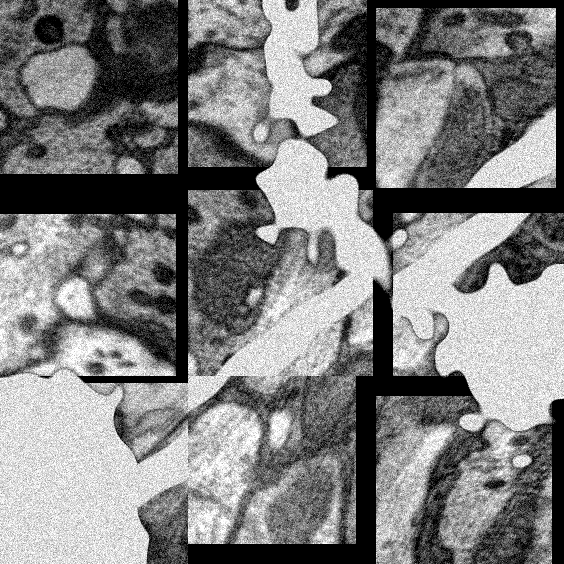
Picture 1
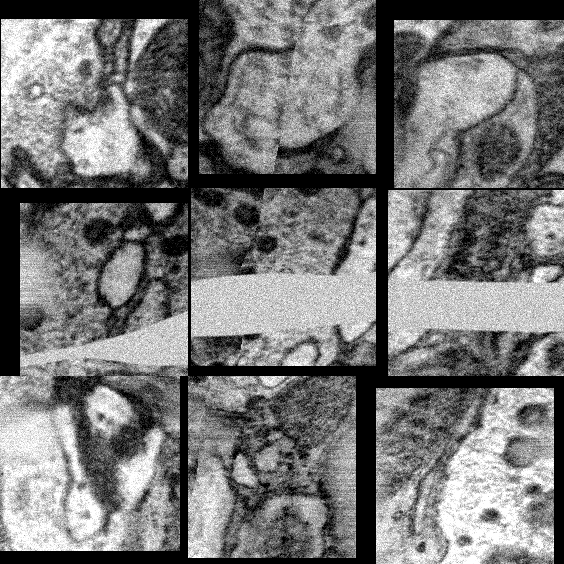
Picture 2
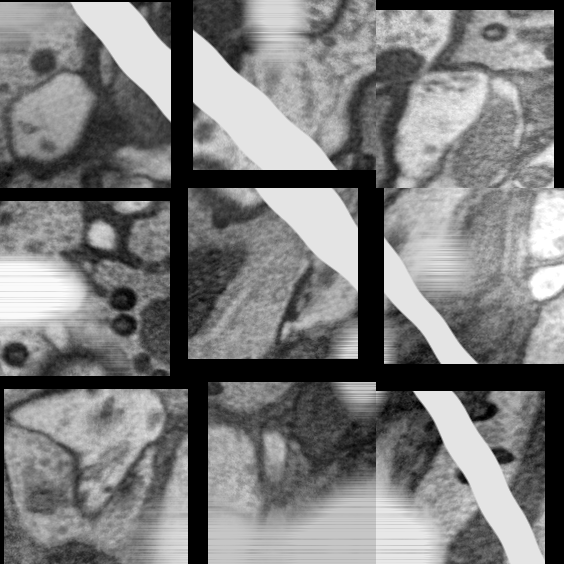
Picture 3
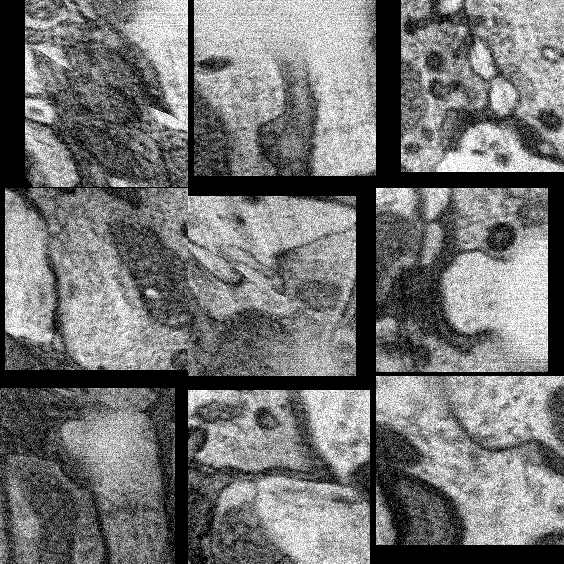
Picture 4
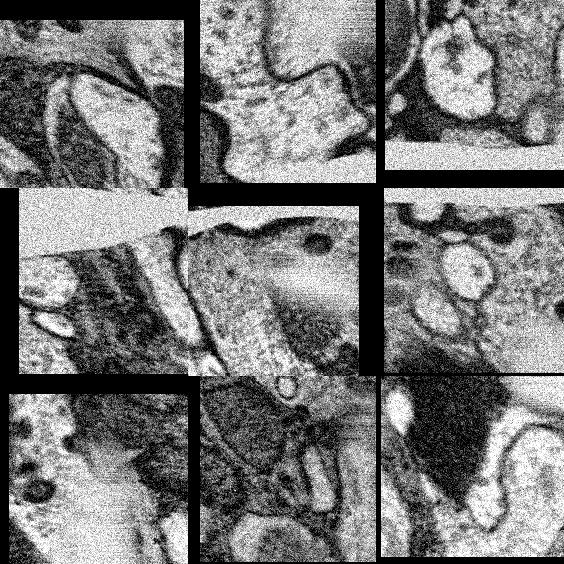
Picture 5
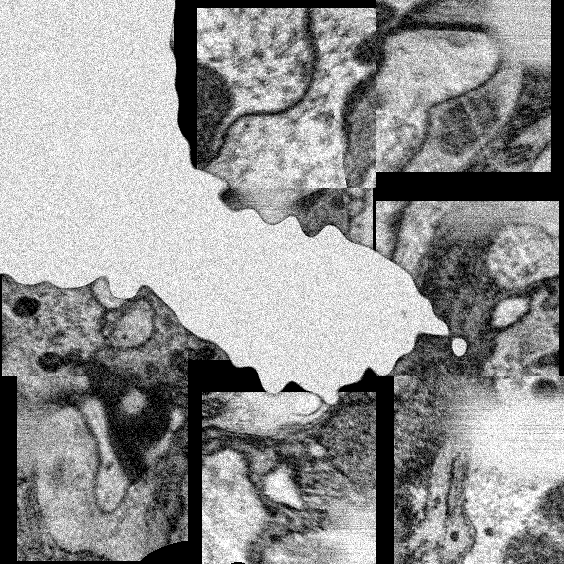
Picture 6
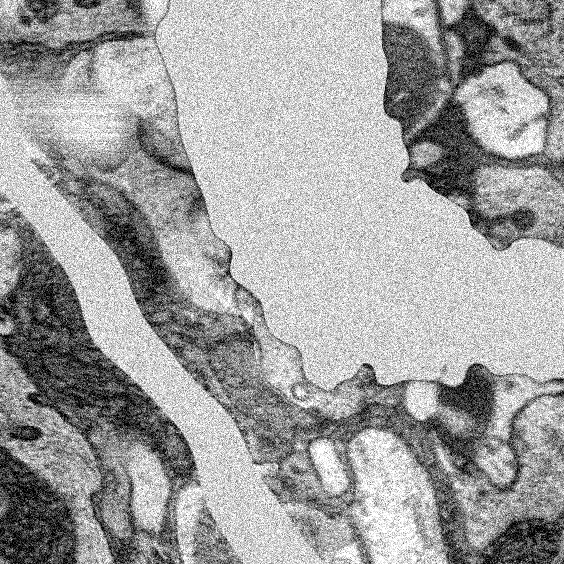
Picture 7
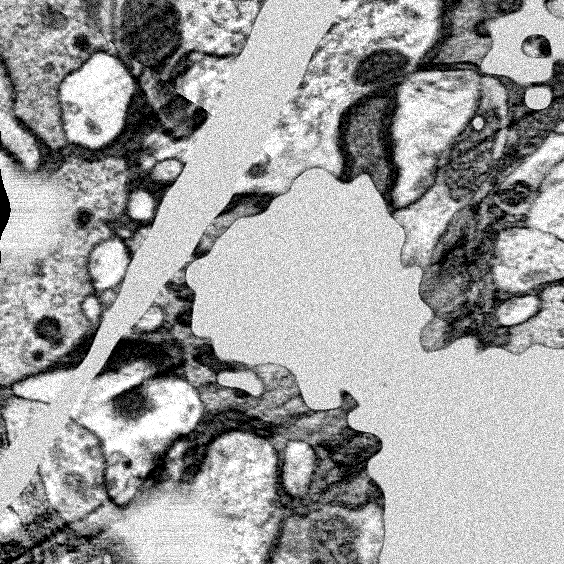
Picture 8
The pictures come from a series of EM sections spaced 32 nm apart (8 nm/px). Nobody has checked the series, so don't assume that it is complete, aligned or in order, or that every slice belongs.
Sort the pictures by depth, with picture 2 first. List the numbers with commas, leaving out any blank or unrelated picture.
2, 6, 5, 7, 8, 3, 4, 1

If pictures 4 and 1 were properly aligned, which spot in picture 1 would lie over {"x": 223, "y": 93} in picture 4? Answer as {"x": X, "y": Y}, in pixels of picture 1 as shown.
{"x": 483, "y": 511}

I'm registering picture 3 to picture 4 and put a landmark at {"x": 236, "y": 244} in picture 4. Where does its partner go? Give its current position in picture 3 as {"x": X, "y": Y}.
{"x": 113, "y": 440}

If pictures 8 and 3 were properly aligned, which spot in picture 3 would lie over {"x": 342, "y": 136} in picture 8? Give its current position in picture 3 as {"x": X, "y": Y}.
{"x": 359, "y": 104}

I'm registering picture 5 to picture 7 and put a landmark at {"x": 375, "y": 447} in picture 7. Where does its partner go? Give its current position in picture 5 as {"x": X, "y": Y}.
{"x": 360, "y": 460}

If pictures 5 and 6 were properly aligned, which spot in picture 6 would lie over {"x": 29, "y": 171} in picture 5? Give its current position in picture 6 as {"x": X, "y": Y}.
{"x": 521, "y": 142}

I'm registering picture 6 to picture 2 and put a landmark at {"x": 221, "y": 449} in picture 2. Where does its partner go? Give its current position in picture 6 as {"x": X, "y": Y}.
{"x": 245, "y": 468}

